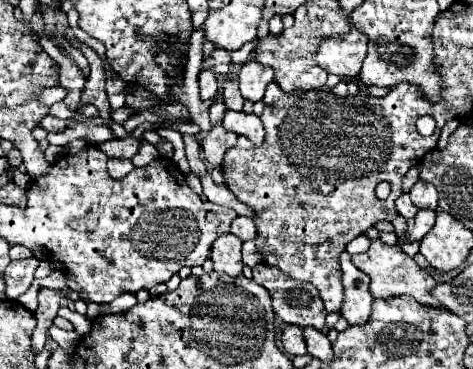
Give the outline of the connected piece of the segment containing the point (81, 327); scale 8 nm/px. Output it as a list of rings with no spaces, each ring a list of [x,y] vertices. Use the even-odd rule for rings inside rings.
[[[62,307],[62,309],[58,311],[58,315],[64,317],[64,319],[68,319],[68,321],[74,325],[74,329],[78,331],[80,337],[84,337],[84,335],[90,331],[90,327],[92,327],[92,323],[90,323],[84,315],[80,315],[80,313],[76,313],[76,311],[70,311],[68,307]]]

